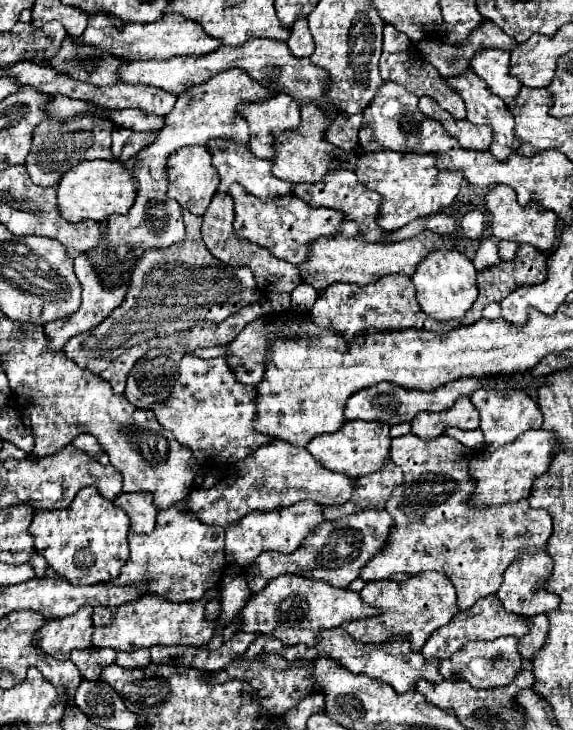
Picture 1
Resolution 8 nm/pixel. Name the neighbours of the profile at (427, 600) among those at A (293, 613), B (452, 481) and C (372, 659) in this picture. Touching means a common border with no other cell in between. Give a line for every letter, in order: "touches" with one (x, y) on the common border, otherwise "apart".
A: touches (367, 617)
B: touches (448, 579)
C: touches (380, 642)

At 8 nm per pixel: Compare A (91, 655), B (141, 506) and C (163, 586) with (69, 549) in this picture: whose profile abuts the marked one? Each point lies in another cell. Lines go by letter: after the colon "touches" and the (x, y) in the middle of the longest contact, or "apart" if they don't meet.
A: apart
B: touches (125, 512)
C: touches (126, 560)

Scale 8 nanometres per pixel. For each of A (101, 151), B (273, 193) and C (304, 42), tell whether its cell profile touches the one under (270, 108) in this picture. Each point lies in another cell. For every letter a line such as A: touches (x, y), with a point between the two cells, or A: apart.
A: apart
B: touches (257, 156)
C: apart

